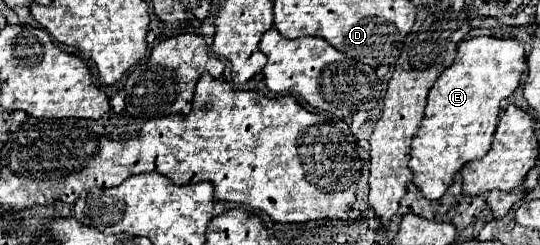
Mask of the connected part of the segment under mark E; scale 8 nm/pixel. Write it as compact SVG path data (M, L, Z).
M478 36L460 42L454 64L430 88L424 122L412 138L412 182L426 200L438 200L466 162L482 158L490 150L502 102L516 90L522 72L524 46L516 38Z

